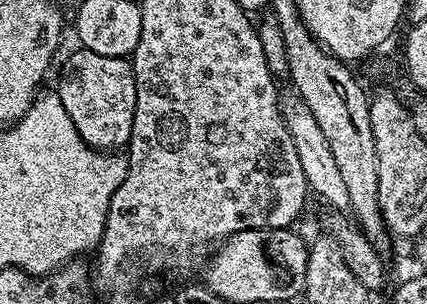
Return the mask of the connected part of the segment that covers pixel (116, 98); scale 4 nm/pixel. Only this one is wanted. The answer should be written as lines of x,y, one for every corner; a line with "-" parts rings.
76,49
64,63
58,94
70,121
74,121
74,129
78,129
88,147
105,153
127,148
136,104
136,82
127,58
102,57
102,53

